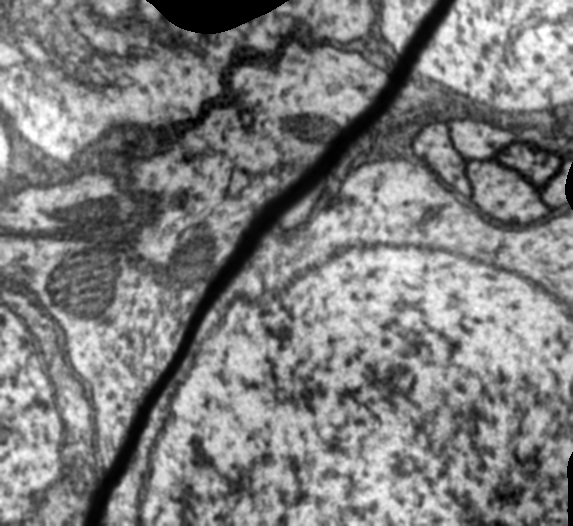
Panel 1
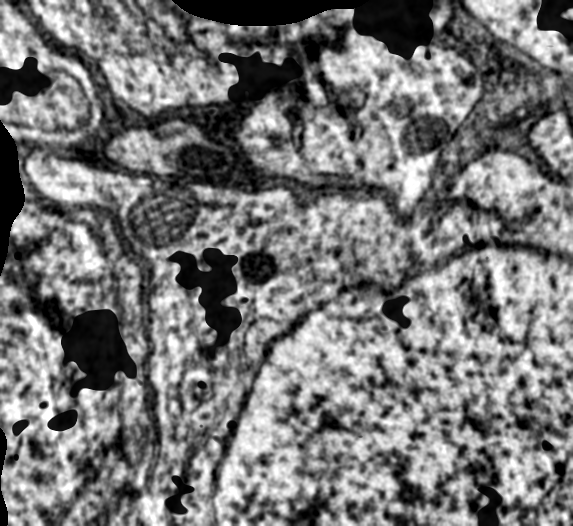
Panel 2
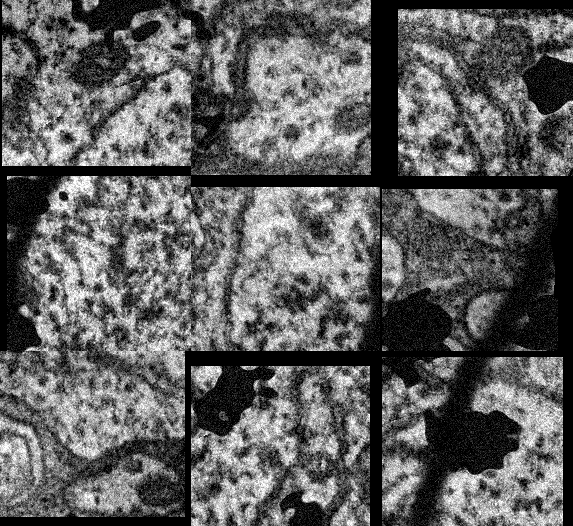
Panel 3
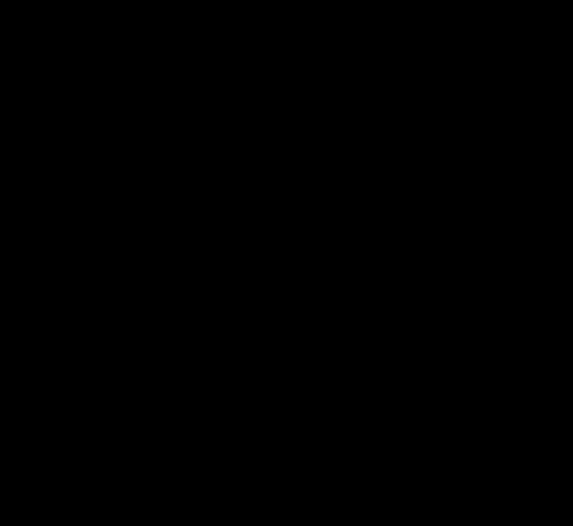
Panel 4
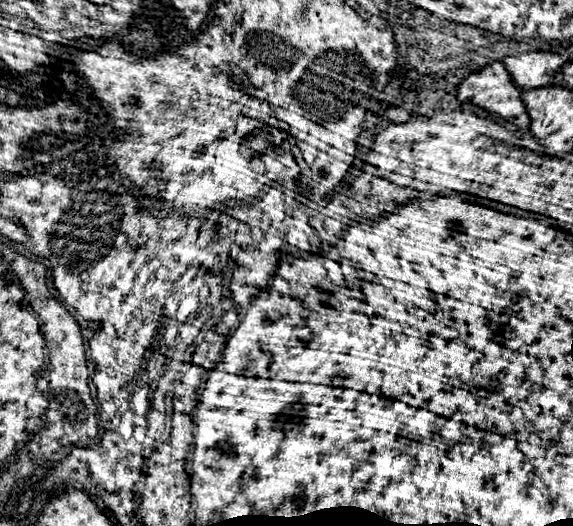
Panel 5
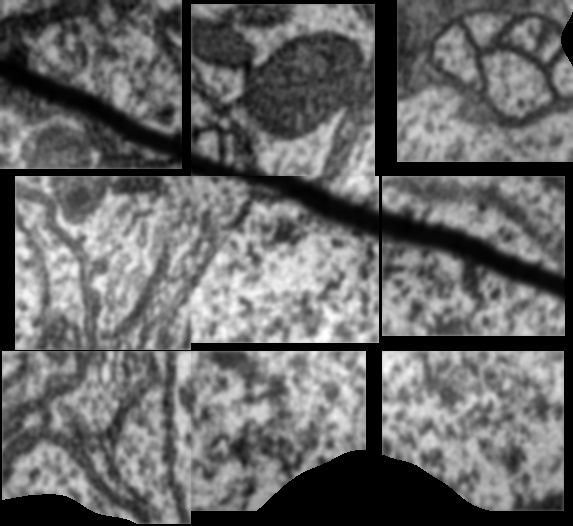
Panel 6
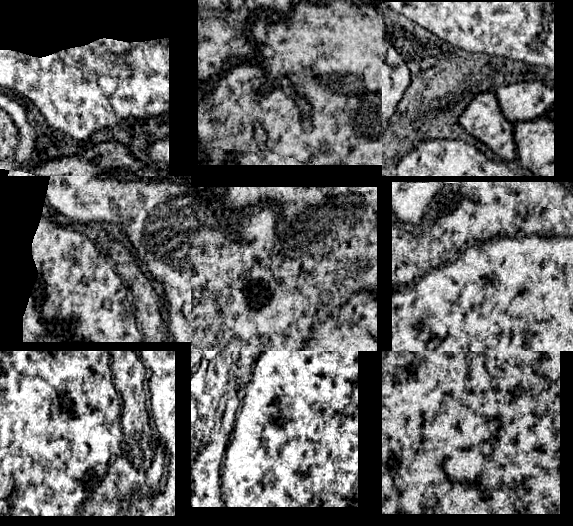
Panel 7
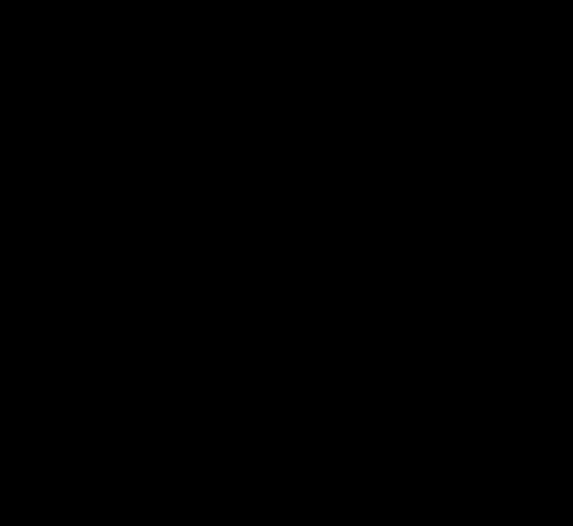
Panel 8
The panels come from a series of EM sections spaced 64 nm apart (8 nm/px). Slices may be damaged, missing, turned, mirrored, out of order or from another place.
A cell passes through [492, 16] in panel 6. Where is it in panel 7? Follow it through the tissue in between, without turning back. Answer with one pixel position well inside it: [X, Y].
[520, 101]

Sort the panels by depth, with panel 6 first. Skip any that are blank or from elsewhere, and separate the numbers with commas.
6, 5, 1, 7, 2, 3

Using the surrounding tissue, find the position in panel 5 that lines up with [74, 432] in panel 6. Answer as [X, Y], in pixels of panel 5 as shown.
[96, 478]

